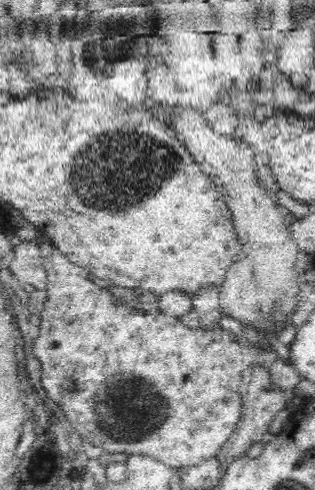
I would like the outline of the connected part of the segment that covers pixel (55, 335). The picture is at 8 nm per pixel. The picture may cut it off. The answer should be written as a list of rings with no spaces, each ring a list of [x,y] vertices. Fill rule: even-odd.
[[[41,234],[37,240],[43,256],[43,267],[46,271],[46,302],[41,312],[41,325],[39,336],[33,339],[33,353],[41,362],[41,381],[44,394],[52,402],[55,402],[68,416],[72,426],[79,432],[86,442],[94,446],[102,447],[107,453],[122,452],[127,455],[144,455],[155,458],[169,467],[177,470],[182,467],[193,467],[215,459],[223,444],[230,438],[241,417],[242,399],[239,393],[239,384],[243,370],[251,366],[262,366],[262,356],[266,356],[266,362],[274,360],[274,354],[260,354],[261,348],[254,348],[251,344],[242,340],[239,342],[225,329],[193,329],[183,324],[176,317],[167,317],[160,312],[128,312],[125,305],[115,303],[108,291],[98,287],[89,278],[89,272],[81,266],[75,265],[67,256],[64,256],[56,247],[52,246],[50,239]]]

